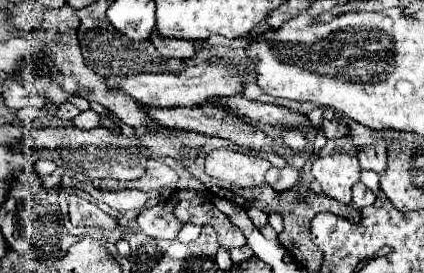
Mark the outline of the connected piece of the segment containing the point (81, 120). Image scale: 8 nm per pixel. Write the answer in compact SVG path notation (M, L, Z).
M92 109L82 111L78 117L74 117L74 125L80 127L80 129L94 129L94 127L100 125L100 121L98 121L98 113L94 113Z

